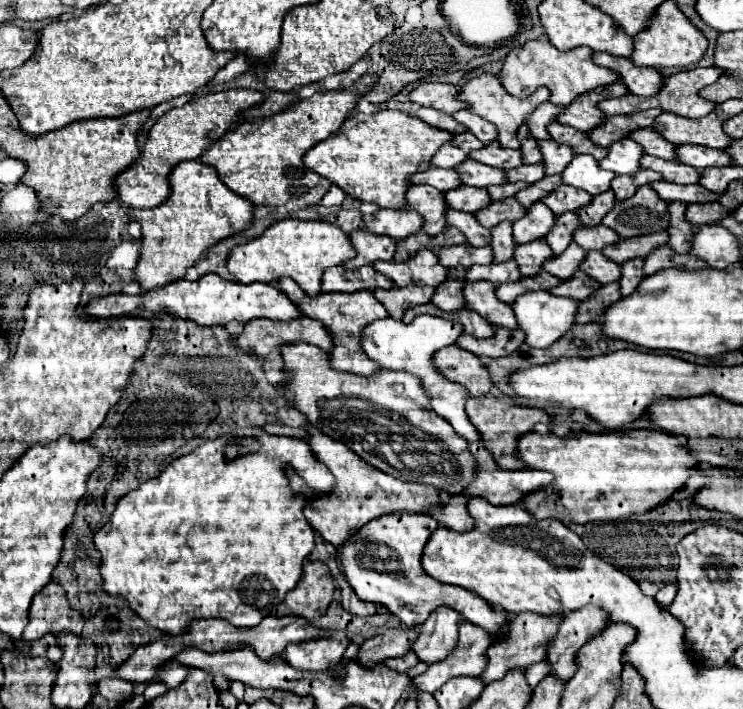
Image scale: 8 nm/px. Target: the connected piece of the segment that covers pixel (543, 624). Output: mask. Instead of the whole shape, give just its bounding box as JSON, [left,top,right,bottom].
[480,613,562,685]

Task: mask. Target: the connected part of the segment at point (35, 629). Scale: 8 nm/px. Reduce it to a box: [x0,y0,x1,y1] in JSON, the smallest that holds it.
[24,581,84,641]

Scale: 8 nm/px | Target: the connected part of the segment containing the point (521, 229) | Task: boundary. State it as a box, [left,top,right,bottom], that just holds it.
[514,203,554,243]

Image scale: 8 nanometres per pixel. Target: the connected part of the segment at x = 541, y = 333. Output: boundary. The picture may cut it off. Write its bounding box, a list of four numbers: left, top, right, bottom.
[512,291,578,349]

